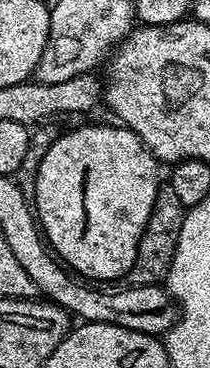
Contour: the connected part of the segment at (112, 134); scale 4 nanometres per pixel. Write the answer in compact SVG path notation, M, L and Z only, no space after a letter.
M122 124L114 125L79 126L68 134L60 133L49 152L45 152L35 177L33 210L48 247L62 265L74 271L80 279L95 284L118 283L129 268L133 268L139 241L156 213L155 201L161 189L161 166L155 155L132 130Z

